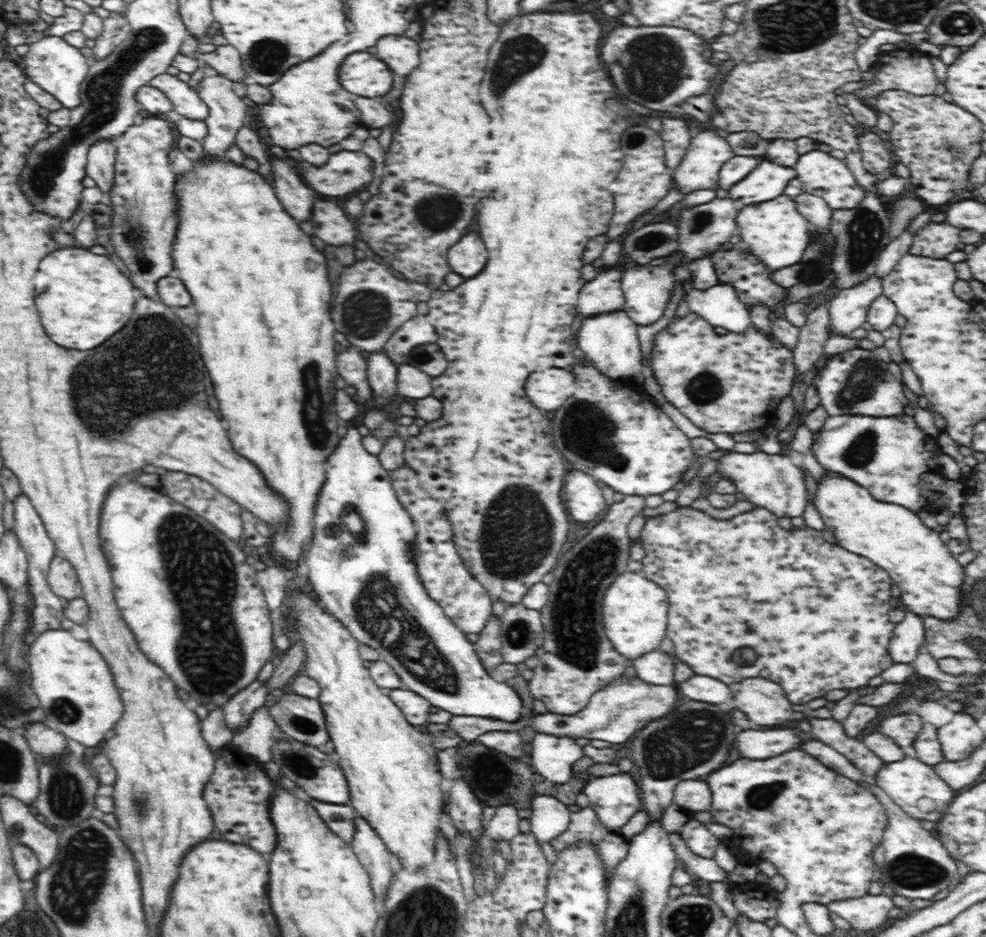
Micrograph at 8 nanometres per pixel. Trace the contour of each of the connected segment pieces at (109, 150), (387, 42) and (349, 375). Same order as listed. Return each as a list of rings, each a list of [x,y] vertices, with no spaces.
[[[96,139],[88,151],[87,173],[96,181],[97,186],[106,195],[114,180],[114,163],[116,154],[115,141]]]
[[[384,36],[376,44],[376,56],[396,72],[396,76],[408,76],[414,68],[420,66],[418,44],[404,36]]]
[[[352,346],[344,348],[336,356],[336,366],[349,386],[356,387],[358,394],[366,400],[372,400],[372,391],[370,391],[370,384],[367,381],[367,364],[366,360],[362,358],[362,352],[354,350]]]

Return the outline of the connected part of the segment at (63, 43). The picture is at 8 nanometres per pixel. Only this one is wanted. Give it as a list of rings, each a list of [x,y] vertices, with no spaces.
[[[46,35],[42,40],[31,44],[25,56],[19,59],[28,78],[40,86],[41,90],[56,98],[57,102],[67,110],[74,110],[80,106],[80,85],[88,74],[90,60],[79,48],[72,46],[62,36]]]

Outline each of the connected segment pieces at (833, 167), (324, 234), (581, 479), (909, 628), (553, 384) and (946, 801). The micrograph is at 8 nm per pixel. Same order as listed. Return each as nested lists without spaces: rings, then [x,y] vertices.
[[[820,149],[809,150],[799,155],[794,167],[805,192],[812,193],[814,196],[821,196],[833,210],[858,206],[858,202],[862,200],[862,194],[865,194],[844,160],[830,155],[829,152]]]
[[[316,200],[311,214],[316,236],[326,244],[338,246],[353,244],[358,238],[354,222],[348,220],[346,212],[336,202]]]
[[[580,470],[568,472],[561,496],[570,518],[576,522],[588,522],[602,514],[606,510],[602,489],[603,485],[593,476]]]
[[[908,611],[904,620],[896,623],[894,636],[889,640],[887,652],[894,663],[911,663],[916,660],[918,648],[925,642],[922,616]]]
[[[548,368],[534,372],[526,380],[525,394],[542,411],[556,410],[575,391],[574,375],[568,368]]]
[[[909,755],[904,760],[884,763],[876,772],[874,782],[897,807],[918,821],[926,820],[938,824],[946,815],[954,800],[952,790],[931,765]]]

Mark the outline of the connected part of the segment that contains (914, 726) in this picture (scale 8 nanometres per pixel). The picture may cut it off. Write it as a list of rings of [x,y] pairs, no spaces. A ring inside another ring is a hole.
[[[916,713],[892,715],[880,722],[880,732],[889,736],[897,746],[911,748],[916,735],[923,727],[922,717]]]

